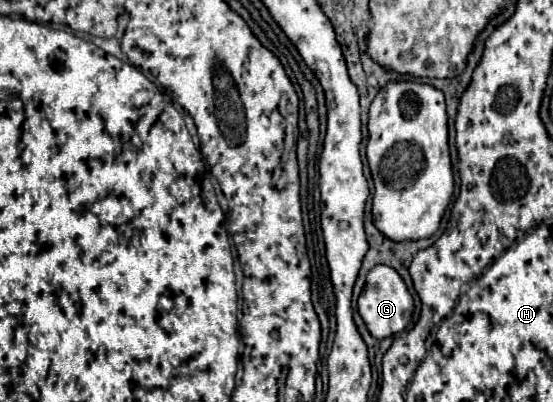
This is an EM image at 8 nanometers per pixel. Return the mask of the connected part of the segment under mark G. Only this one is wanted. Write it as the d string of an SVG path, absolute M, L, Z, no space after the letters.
M379 265L379 267L373 267L369 271L367 283L365 283L363 295L359 295L357 307L359 307L359 313L361 313L361 317L363 317L369 333L375 339L385 339L389 335L401 333L411 323L413 307L415 305L413 305L413 297L409 293L405 281L401 279L401 275L393 267Z

